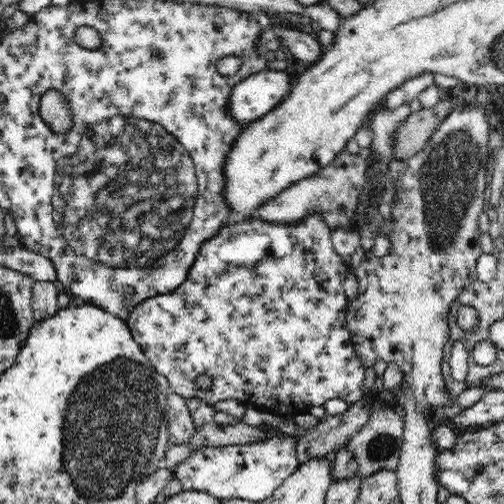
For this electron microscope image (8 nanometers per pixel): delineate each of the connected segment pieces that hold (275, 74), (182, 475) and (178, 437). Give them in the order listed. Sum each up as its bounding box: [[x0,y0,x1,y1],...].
[[229,68,290,124],[174,438,300,503],[165,393,196,446]]

